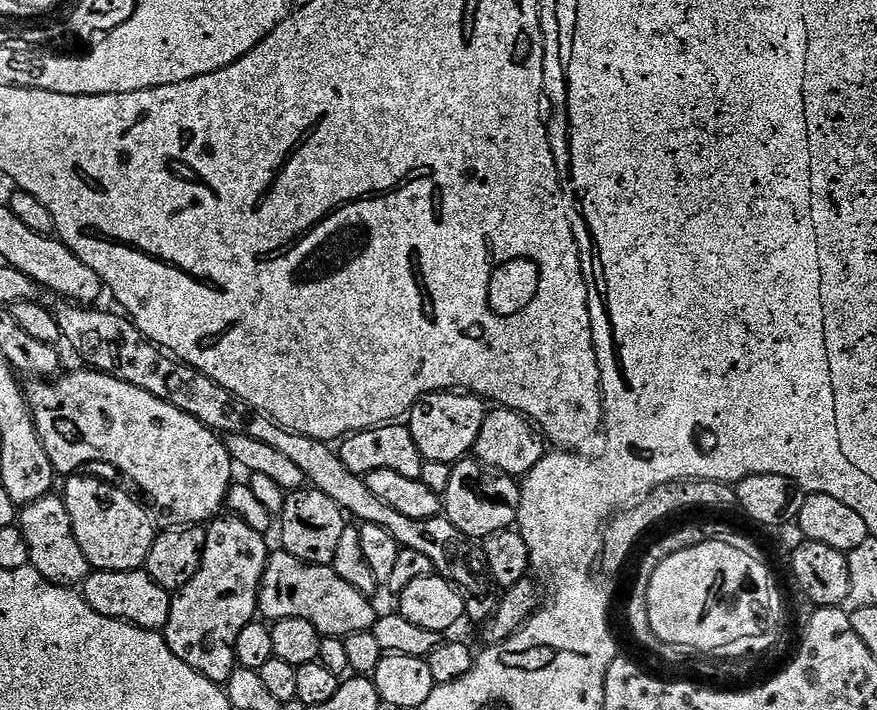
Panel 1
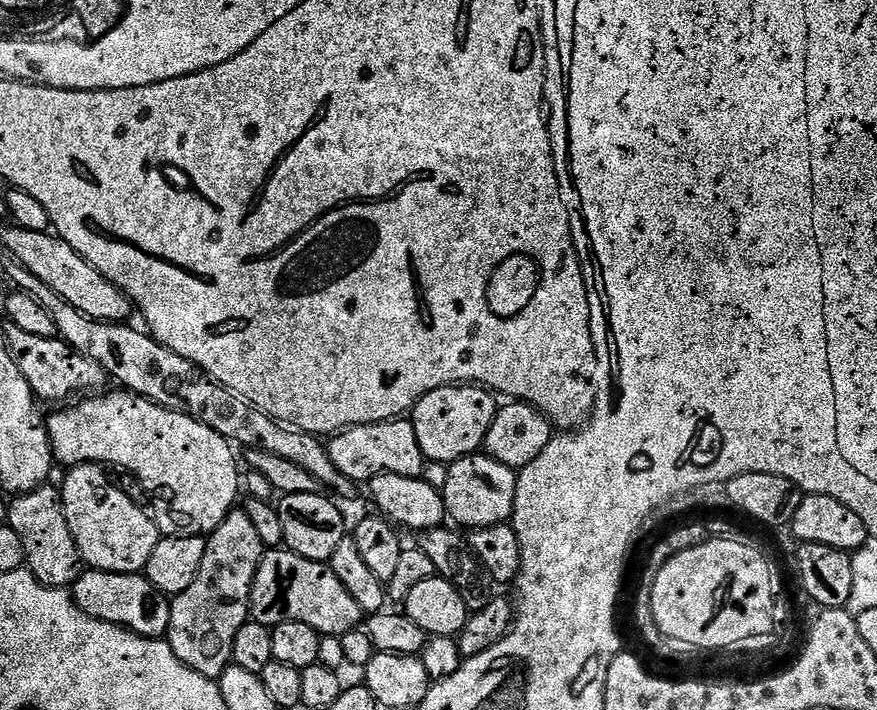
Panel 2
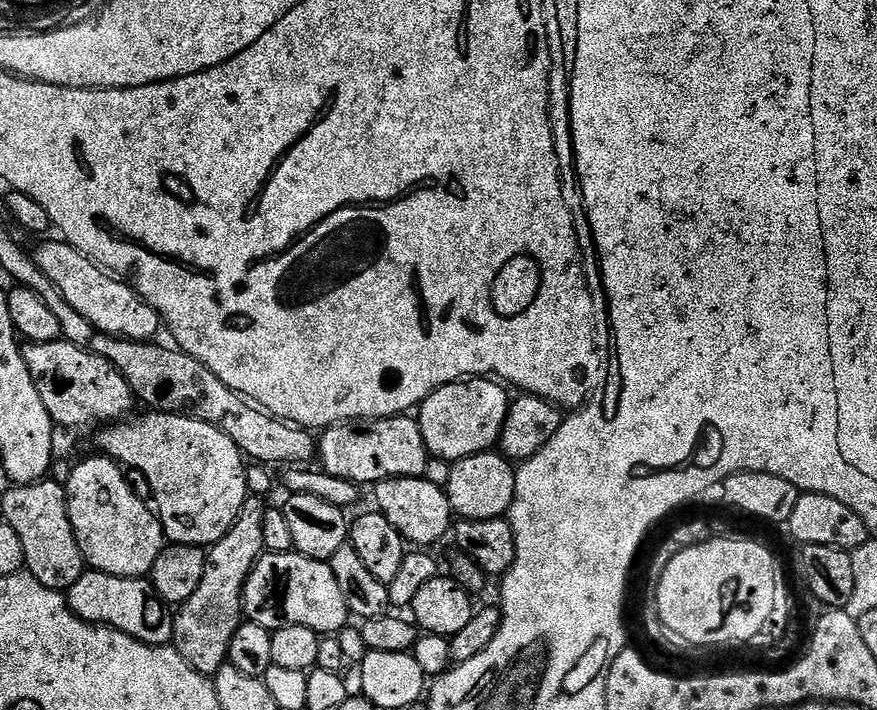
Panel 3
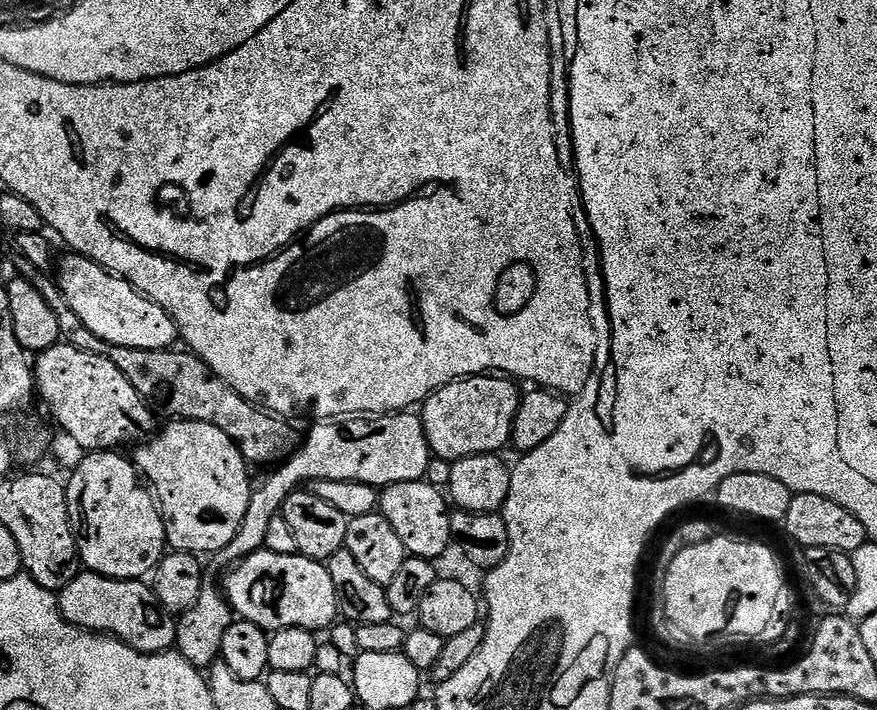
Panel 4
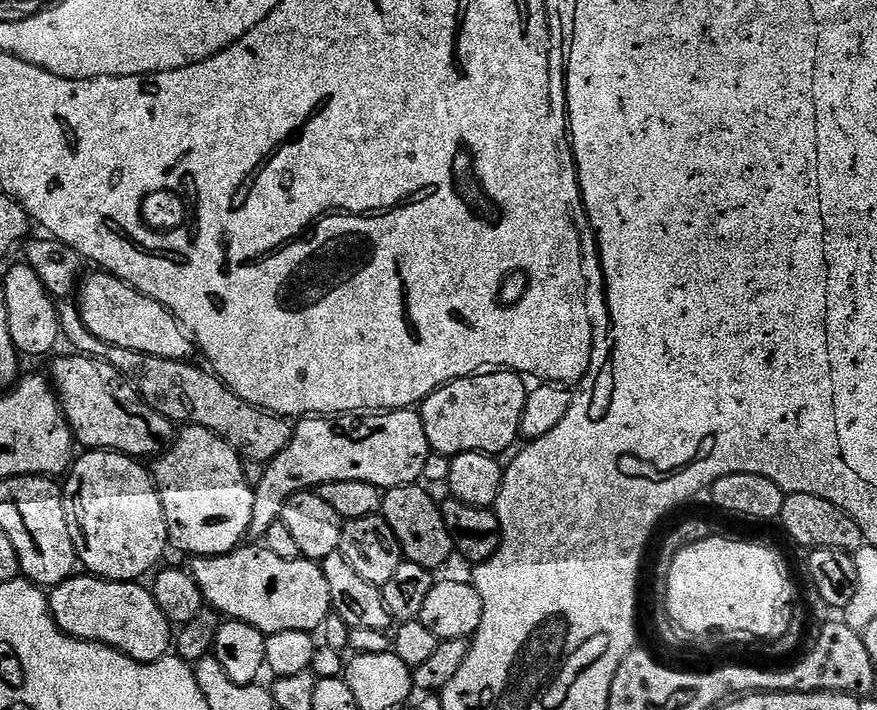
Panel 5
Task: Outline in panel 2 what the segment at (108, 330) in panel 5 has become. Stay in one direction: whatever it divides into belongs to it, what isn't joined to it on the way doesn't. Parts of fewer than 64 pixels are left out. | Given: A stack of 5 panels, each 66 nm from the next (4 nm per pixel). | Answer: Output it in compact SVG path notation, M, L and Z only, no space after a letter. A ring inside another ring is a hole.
M10 224L2 232L2 242L13 259L22 262L36 278L41 279L56 293L62 294L62 298L80 313L95 320L109 320L112 323L127 321L129 314L133 313L132 301L55 233L26 230L20 225Z

